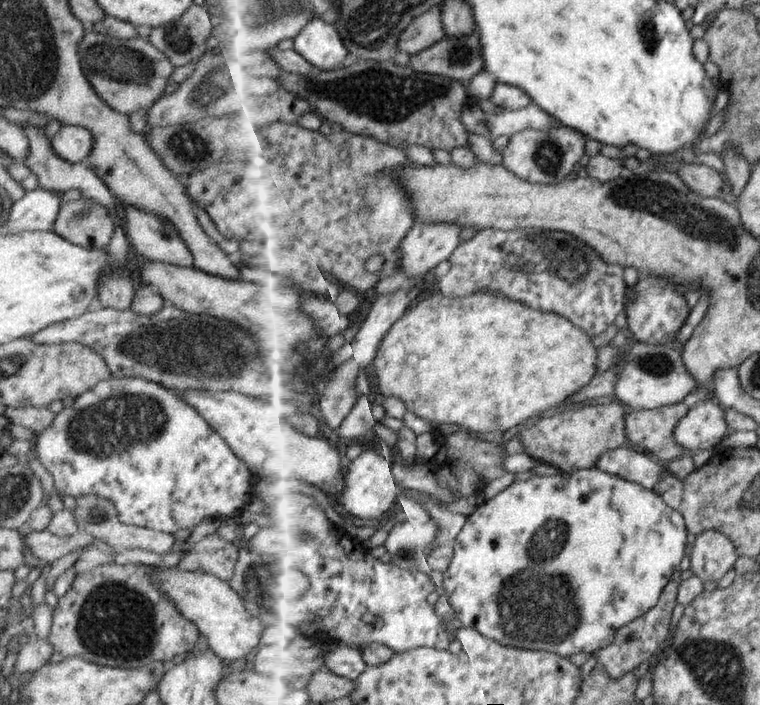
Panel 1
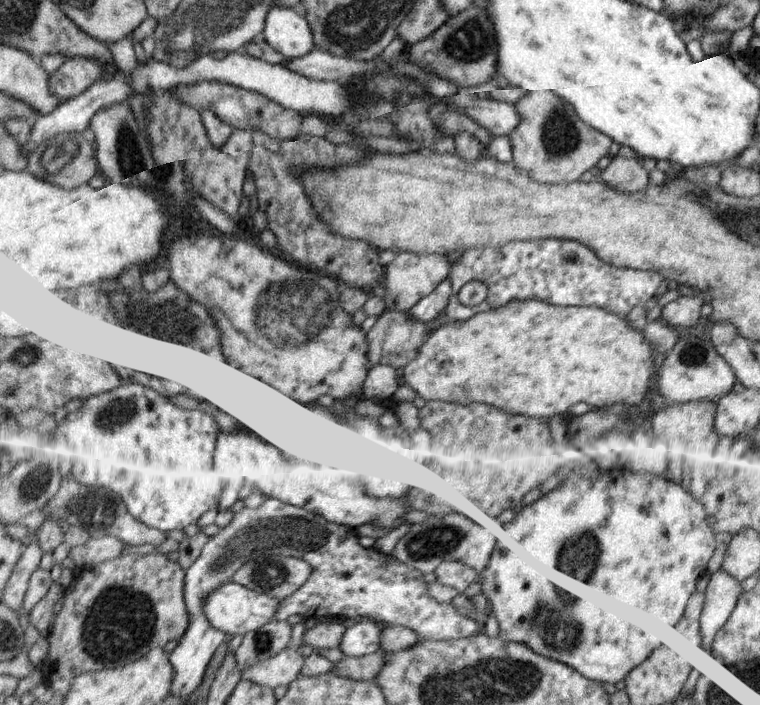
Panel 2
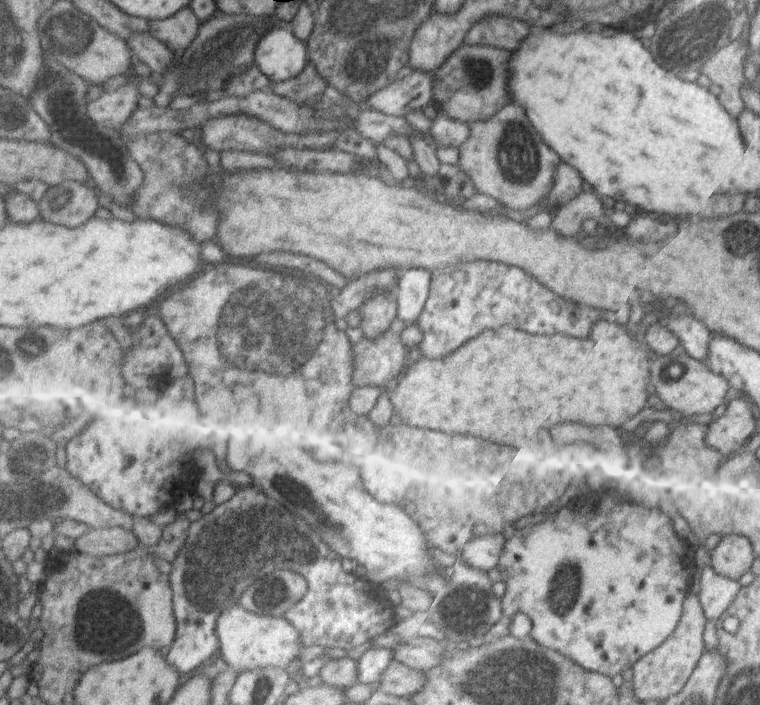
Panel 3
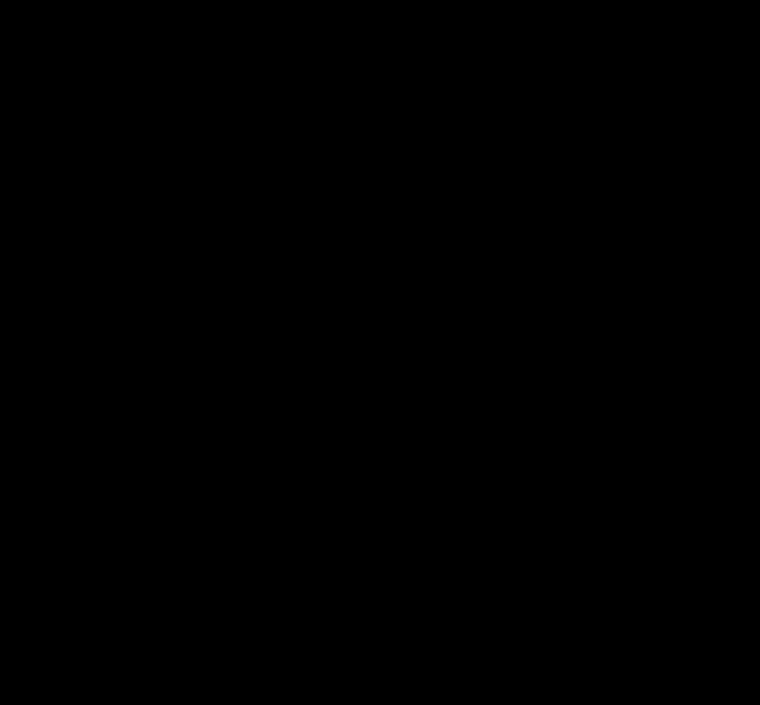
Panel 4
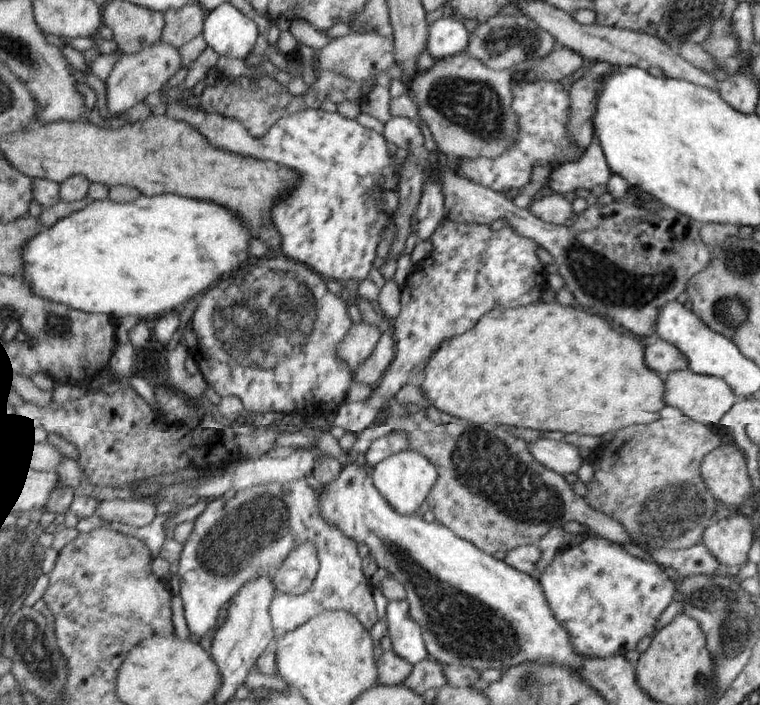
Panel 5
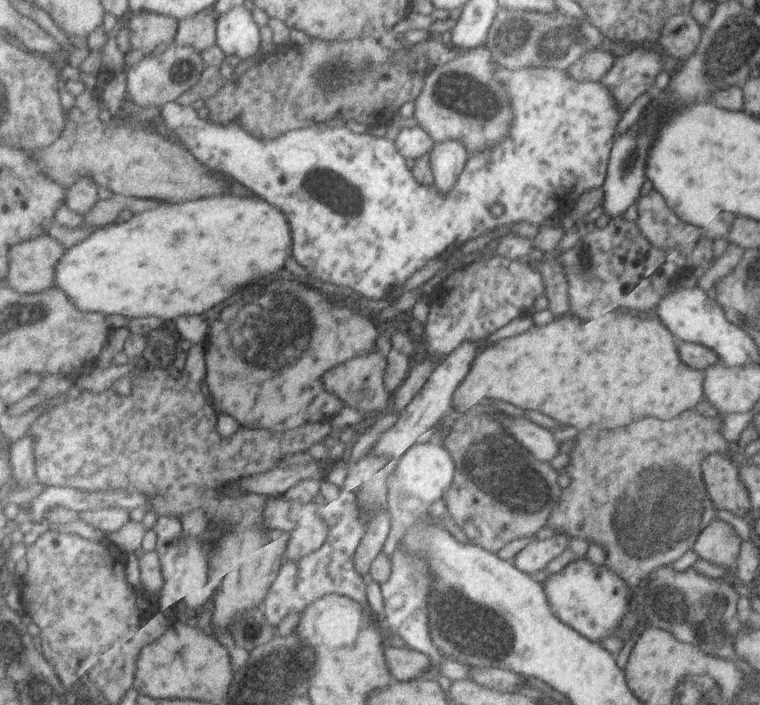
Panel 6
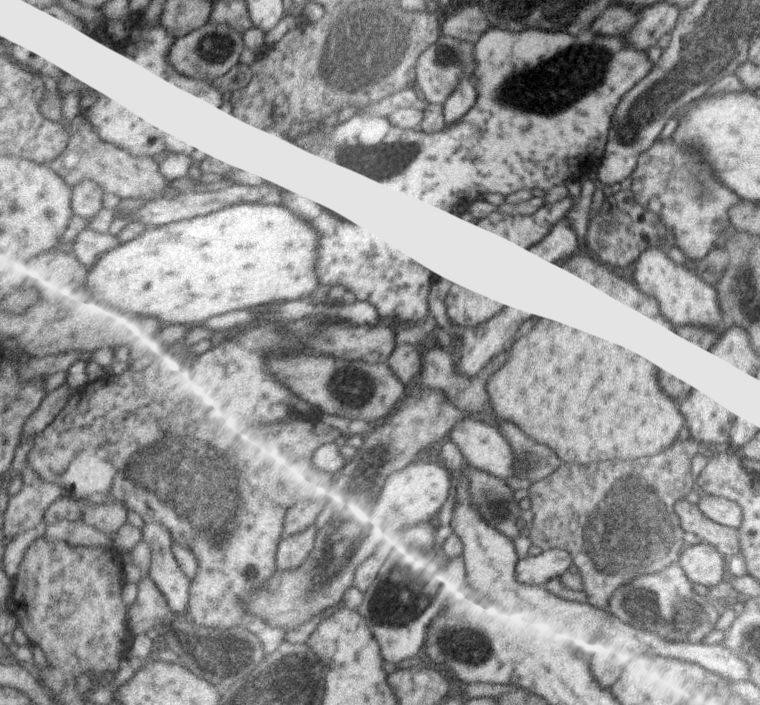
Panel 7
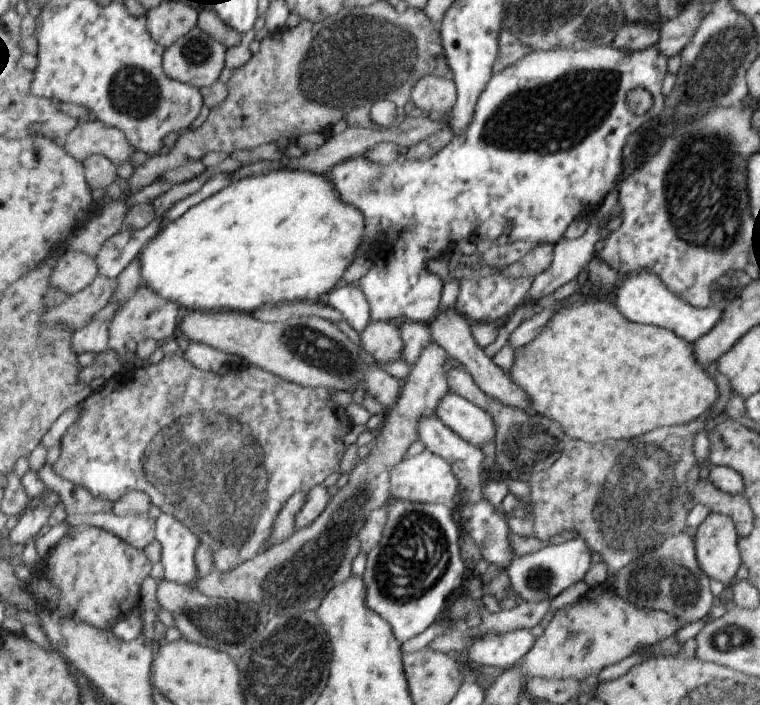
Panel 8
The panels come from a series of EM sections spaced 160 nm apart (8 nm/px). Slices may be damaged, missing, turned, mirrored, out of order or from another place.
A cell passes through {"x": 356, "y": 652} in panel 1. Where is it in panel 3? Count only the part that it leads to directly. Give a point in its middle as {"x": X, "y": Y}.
{"x": 373, "y": 664}

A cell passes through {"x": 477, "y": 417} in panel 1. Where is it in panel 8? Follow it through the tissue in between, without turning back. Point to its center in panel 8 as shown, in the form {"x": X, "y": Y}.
{"x": 600, "y": 377}

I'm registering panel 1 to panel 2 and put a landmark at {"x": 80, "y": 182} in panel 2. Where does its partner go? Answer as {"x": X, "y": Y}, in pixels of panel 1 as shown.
{"x": 104, "y": 232}

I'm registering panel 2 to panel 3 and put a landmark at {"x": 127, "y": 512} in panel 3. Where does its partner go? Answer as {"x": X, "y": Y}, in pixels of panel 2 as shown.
{"x": 139, "y": 519}

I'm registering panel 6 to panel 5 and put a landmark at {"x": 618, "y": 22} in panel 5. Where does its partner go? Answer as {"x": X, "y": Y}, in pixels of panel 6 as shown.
{"x": 636, "y": 26}

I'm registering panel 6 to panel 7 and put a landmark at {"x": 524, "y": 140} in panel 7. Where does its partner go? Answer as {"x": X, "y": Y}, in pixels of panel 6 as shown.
{"x": 514, "y": 185}

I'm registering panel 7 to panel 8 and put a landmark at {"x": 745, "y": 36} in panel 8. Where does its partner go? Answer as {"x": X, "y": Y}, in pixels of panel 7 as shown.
{"x": 743, "y": 6}

